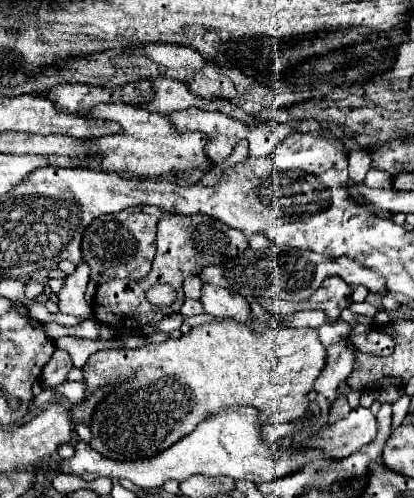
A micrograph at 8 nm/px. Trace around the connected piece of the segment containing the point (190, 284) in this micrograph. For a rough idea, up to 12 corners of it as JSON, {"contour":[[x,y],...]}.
{"contour":[[189,276],[183,282],[187,298],[199,300],[203,282],[199,276]]}

